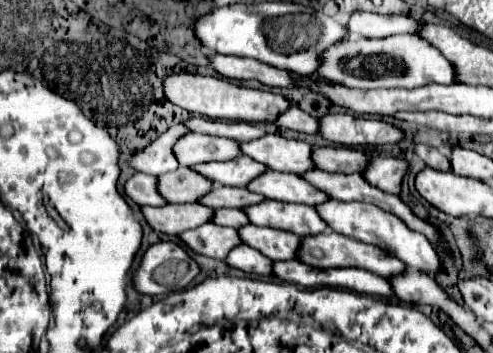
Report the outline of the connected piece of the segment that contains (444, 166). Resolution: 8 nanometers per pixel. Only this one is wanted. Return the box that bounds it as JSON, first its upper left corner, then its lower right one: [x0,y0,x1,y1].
[415,145,451,171]

